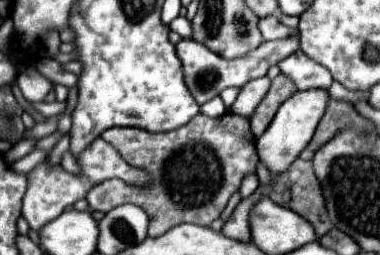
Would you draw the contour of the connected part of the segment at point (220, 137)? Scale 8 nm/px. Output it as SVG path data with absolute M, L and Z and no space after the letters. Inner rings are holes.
M230 112L220 118L196 114L188 124L184 124L182 128L170 130L168 134L152 134L152 132L140 130L140 128L108 128L102 134L102 138L108 144L116 146L116 150L120 150L120 156L130 166L146 168L152 174L154 184L152 184L152 188L142 190L142 188L128 186L118 178L114 178L114 180L110 178L110 180L104 180L104 182L92 186L92 190L86 194L88 206L90 206L90 210L102 210L102 212L108 212L120 204L136 204L136 206L144 208L144 212L150 218L150 226L148 226L150 238L156 238L182 222L192 222L192 224L200 224L200 226L212 224L212 220L216 220L222 214L222 210L226 208L230 196L240 188L242 178L248 172L256 172L256 162L258 162L256 142L250 132L250 120L244 116L230 114Z

